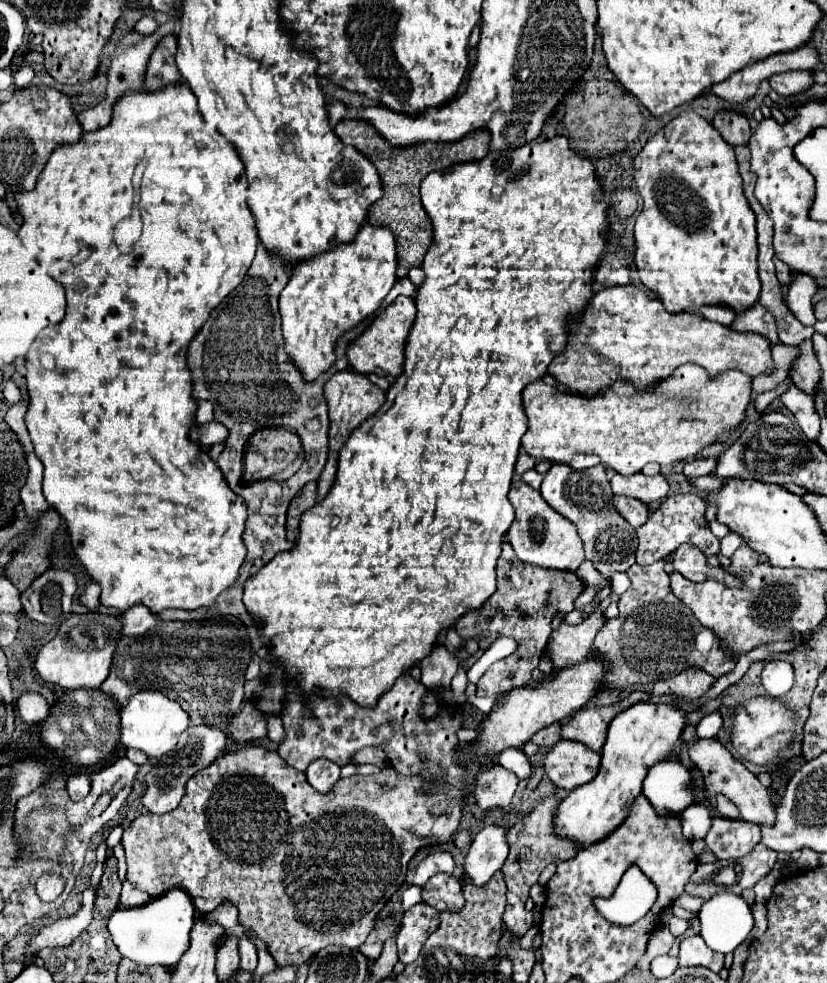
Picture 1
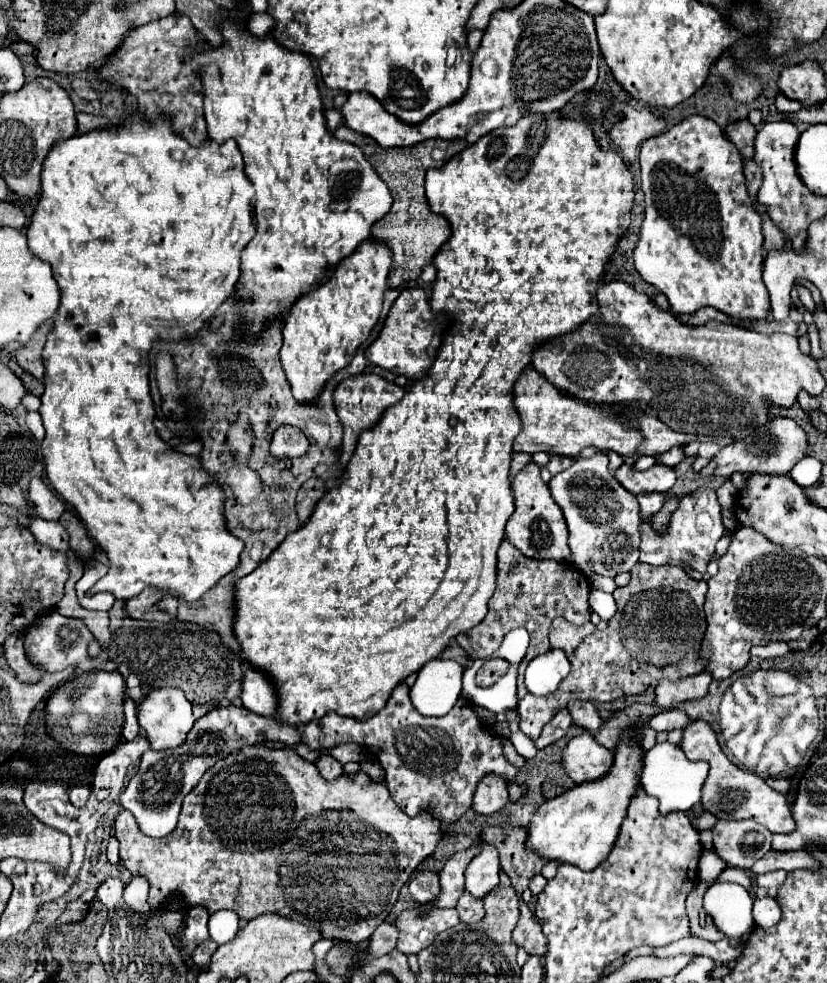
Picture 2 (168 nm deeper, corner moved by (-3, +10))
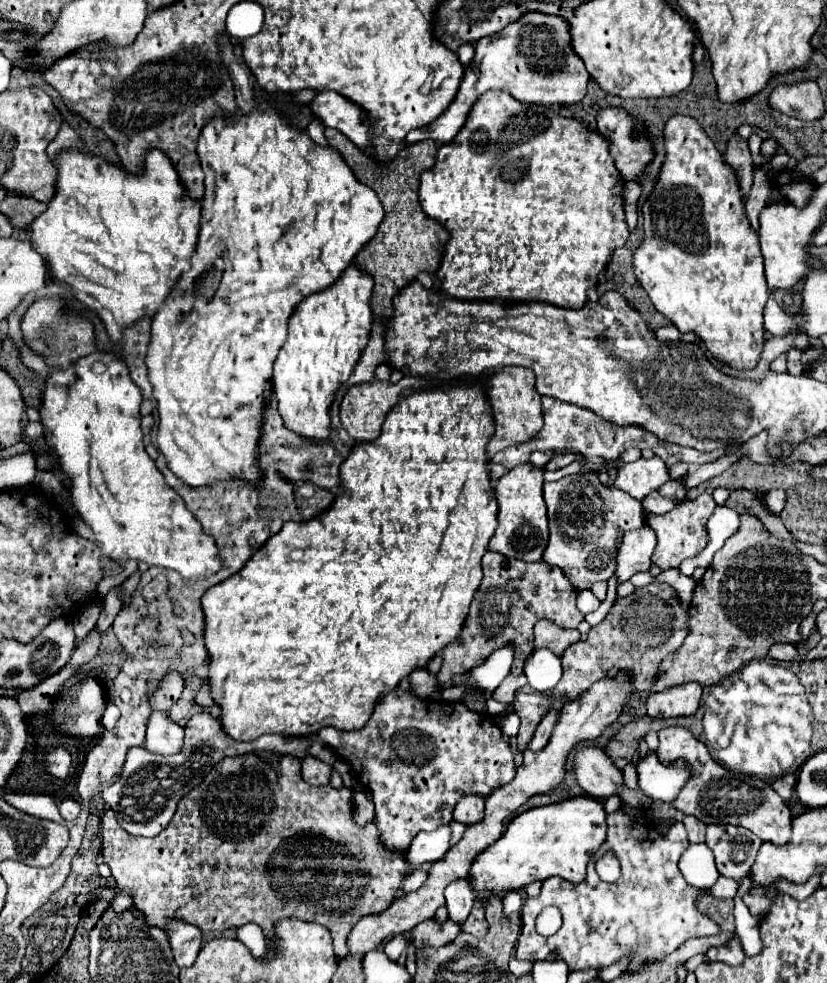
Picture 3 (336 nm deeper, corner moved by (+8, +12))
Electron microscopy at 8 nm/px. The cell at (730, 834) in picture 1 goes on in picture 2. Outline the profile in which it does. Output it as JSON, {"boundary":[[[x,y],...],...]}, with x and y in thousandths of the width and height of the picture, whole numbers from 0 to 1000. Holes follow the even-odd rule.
{"boundary":[[[871,833],[863,839],[863,866],[880,882],[909,884],[931,866],[933,847],[912,835]]]}

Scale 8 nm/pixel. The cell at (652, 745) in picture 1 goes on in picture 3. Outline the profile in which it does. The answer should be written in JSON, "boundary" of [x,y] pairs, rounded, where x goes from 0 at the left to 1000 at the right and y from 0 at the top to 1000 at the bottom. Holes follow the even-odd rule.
{"boundary":[[[712,809],[688,811],[625,829],[615,837],[611,849],[574,874],[567,886],[574,910],[582,917],[586,917],[589,906],[608,913],[613,906],[630,904],[642,896],[657,896],[669,890],[690,898],[705,896],[710,878],[734,854],[732,831],[729,815]]]}

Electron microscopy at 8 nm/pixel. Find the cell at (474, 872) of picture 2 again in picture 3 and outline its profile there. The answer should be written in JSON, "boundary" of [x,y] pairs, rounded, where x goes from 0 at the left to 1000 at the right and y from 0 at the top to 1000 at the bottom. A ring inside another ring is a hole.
{"boundary":[[[560,892],[541,900],[538,915],[541,915],[538,923],[543,927],[543,935],[548,935],[550,939],[565,935],[574,921],[574,908],[570,908],[570,892]]]}

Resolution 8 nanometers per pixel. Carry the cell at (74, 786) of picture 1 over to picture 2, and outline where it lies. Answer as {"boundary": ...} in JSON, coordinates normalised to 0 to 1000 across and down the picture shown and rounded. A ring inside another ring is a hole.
{"boundary":[[[92,799],[85,803],[85,817],[89,821],[102,821],[106,815],[106,809],[109,809],[109,803],[104,799]]]}

